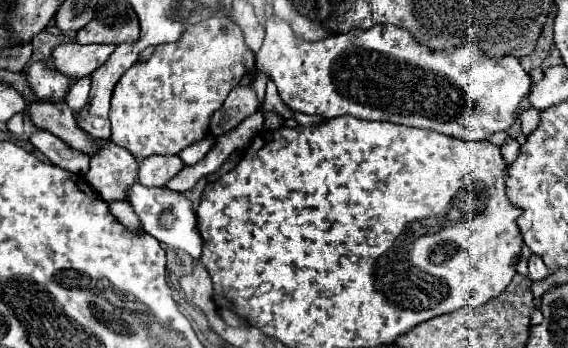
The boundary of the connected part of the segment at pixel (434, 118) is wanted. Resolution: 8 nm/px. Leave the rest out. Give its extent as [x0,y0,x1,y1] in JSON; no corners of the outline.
[256,16,531,140]

